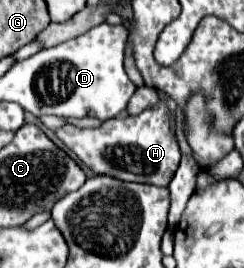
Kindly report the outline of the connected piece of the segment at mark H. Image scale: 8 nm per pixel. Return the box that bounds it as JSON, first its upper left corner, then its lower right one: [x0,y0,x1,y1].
[56,103,180,187]

